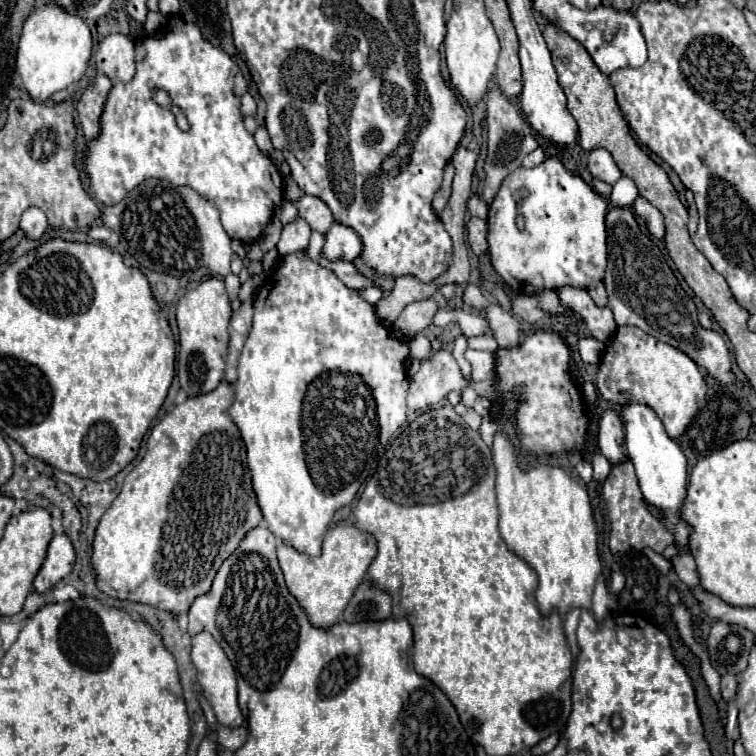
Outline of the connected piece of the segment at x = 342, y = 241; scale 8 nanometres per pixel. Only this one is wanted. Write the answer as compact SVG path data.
M334 223L330 231L326 233L326 243L322 249L322 255L328 257L330 261L354 261L356 257L362 255L362 241L360 235L342 223Z

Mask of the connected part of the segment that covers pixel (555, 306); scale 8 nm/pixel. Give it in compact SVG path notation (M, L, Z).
M542 291L542 293L538 293L538 299L540 299L540 307L542 307L542 309L554 311L554 313L562 313L562 315L568 313L568 309L564 309L564 307L558 303L556 291Z

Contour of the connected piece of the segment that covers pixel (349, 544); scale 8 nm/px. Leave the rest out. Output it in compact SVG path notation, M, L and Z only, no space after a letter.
M338 521L334 529L326 531L322 541L322 553L318 557L298 553L296 549L284 543L278 545L278 561L286 585L290 593L304 607L312 625L330 627L342 617L350 597L354 595L356 587L362 583L372 559L376 557L376 549L378 545L372 533L356 529L356 525L352 525L350 521Z

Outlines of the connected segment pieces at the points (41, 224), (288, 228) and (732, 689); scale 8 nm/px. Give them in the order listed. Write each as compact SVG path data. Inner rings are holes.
M30 207L22 213L20 217L20 229L24 231L24 235L28 239L40 239L44 235L44 231L48 229L48 221L46 215L38 209L38 207Z
M296 217L292 223L286 223L282 229L282 237L278 241L278 253L288 255L306 249L310 233L312 229L308 229L308 223L302 217Z
M736 675L722 677L722 697L724 697L724 701L730 701L736 695L736 689L738 689Z

